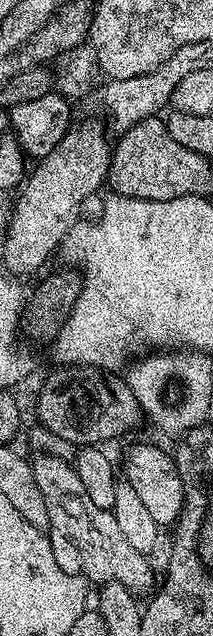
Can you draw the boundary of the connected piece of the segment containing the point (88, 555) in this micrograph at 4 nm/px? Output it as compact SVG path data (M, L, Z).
M46 453L35 456L36 459L30 460L33 481L37 481L41 497L45 497L50 530L75 546L75 555L79 558L78 570L95 585L120 583L132 593L150 592L151 567L143 560L146 559L144 552L133 549L133 545L129 545L128 539L122 535L114 510L106 511L93 505L89 493L85 493L85 485L81 485L81 477L77 477L74 466L66 458Z

